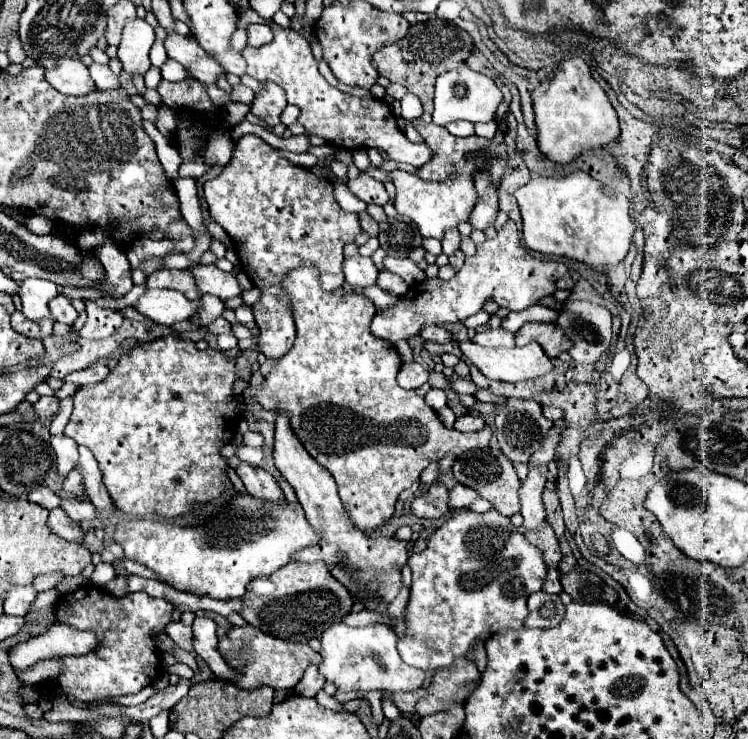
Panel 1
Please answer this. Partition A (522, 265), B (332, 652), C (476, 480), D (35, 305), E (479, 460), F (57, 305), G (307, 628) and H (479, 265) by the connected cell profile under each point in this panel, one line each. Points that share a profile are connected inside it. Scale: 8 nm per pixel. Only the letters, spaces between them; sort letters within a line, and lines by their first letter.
A H
B
C E
D
F
G

